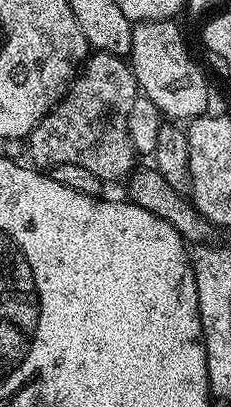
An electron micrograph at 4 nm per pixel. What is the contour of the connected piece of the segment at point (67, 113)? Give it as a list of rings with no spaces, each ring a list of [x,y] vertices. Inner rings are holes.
[[[106,51],[90,54],[78,70],[76,79],[69,84],[69,90],[63,98],[45,114],[39,125],[35,125],[33,132],[27,136],[27,155],[30,155],[34,159],[32,162],[41,169],[70,163],[83,165],[83,169],[95,173],[95,177],[103,181],[128,180],[135,170],[135,152],[133,142],[129,140],[127,113],[131,113],[131,105],[138,97],[137,78],[133,75],[133,68],[122,56],[109,55]]]

